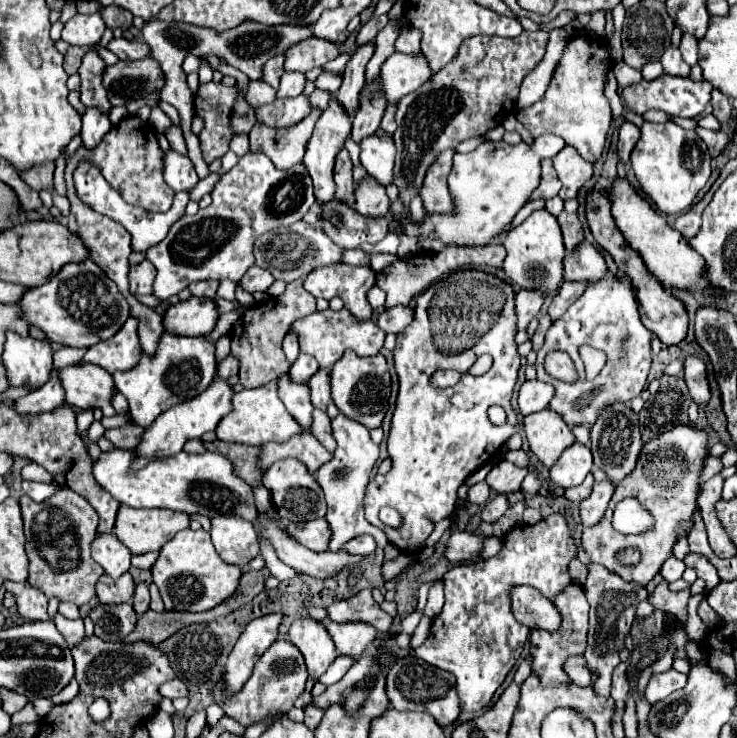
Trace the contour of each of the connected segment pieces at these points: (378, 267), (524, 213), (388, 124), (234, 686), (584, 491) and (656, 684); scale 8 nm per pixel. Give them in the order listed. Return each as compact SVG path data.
M374 254L371 256L371 268L374 272L378 273L383 270L385 266L388 266L389 264L391 264L391 262L394 262L397 259L397 254Z
M531 200L531 202L527 202L521 210L519 210L519 214L515 216L515 220L513 220L513 226L517 226L517 224L521 224L533 210L537 210L537 208L543 208L545 206L545 200Z
M387 106L387 110L383 115L383 120L381 120L380 127L388 134L393 134L397 129L397 124L395 122L395 113L396 113L396 106Z
M275 612L251 620L247 624L225 666L225 682L227 682L225 690L229 690L229 694L241 690L245 680L251 676L251 670L259 660L259 656L277 640L281 620L283 614Z
M589 474L581 486L565 490L565 498L567 498L569 502L581 502L581 500L587 498L587 494L591 494L591 486L593 486L593 476Z
M667 670L661 674L653 674L649 678L647 690L645 690L645 698L649 704L655 704L663 698L667 698L671 692L675 692L677 688L683 688L687 684L687 676L677 672L677 670Z

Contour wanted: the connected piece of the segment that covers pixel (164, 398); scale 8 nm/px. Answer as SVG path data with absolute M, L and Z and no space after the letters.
M165 332L159 340L157 352L149 358L141 354L139 366L129 372L115 372L114 384L121 394L129 400L129 412L132 420L143 428L152 424L152 418L157 418L161 412L171 408L181 400L189 400L201 394L217 374L215 360L215 344L207 338L187 338Z

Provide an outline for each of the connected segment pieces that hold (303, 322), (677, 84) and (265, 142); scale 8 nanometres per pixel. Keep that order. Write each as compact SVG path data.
M345 308L335 312L335 310L325 310L325 312L315 312L307 318L301 318L293 324L293 330L299 334L299 344L301 352L307 352L317 358L321 368L331 368L345 350L355 350L359 356L375 356L383 348L385 332L379 330L379 326L371 320L359 322L355 320Z
M661 74L655 80L643 80L639 84L631 84L623 90L625 96L625 104L635 110L637 114L643 114L651 108L663 110L665 114L673 114L673 116L685 116L685 118L697 118L709 104L711 100L711 90L713 86L709 82L693 82L691 78L683 78L683 76L669 76L669 74Z
M313 110L305 120L291 128L269 128L257 122L249 132L249 152L265 154L277 168L291 168L299 164L319 116L321 110Z

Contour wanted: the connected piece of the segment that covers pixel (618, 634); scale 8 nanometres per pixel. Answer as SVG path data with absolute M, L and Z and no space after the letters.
M589 564L585 594L587 594L587 602L591 606L591 612L589 612L591 628L589 628L589 640L587 640L587 650L585 650L584 656L587 658L589 670L597 674L595 692L599 696L607 698L609 690L611 690L611 672L621 662L619 652L625 648L623 638L631 630L637 604L641 600L645 600L649 594L645 590L645 586L635 586L635 582L623 582L623 578L609 572L601 564Z

